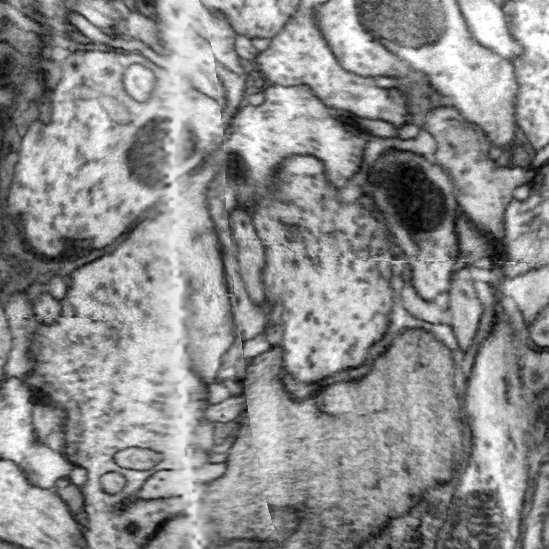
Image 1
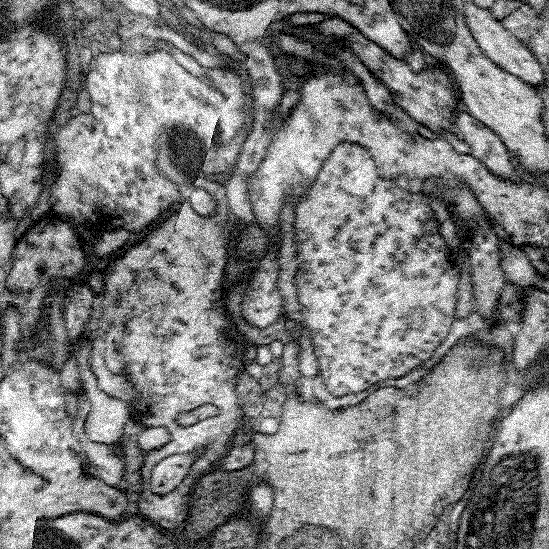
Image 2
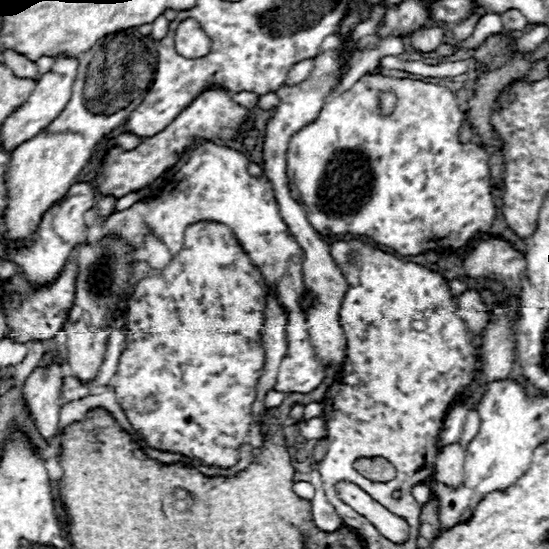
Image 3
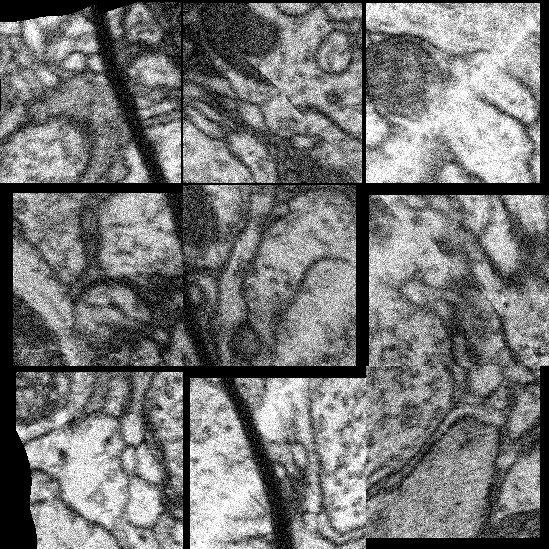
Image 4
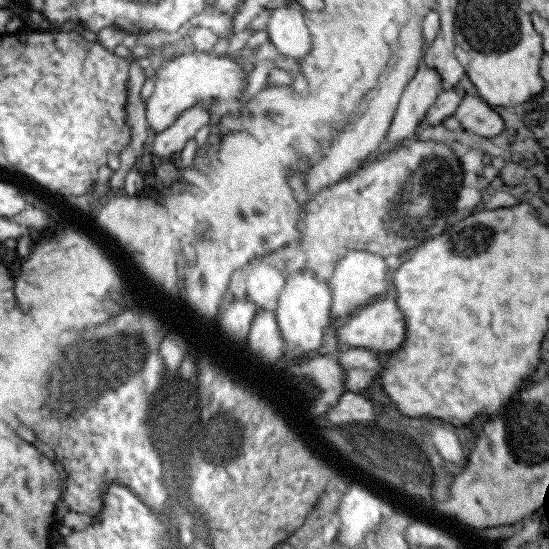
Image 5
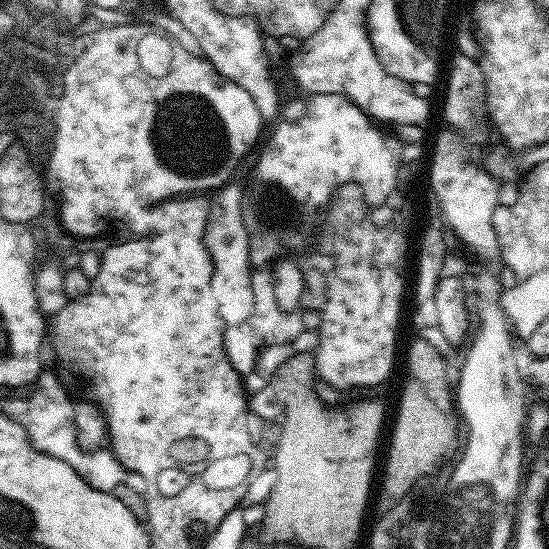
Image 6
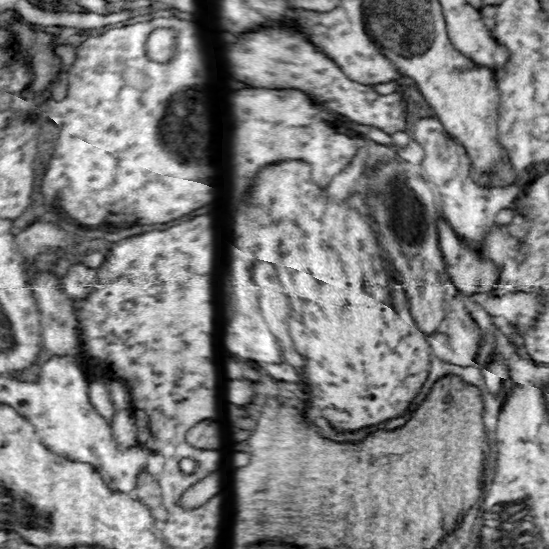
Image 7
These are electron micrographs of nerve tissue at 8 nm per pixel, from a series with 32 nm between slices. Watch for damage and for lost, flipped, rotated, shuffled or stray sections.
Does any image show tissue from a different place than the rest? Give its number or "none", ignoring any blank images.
5

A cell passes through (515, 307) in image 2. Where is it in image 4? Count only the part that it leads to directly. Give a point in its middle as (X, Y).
(498, 400)

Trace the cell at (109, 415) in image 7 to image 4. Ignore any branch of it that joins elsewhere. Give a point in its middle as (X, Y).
(128, 462)

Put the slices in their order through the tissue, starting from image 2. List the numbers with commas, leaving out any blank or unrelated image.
2, 4, 3, 7, 1, 6

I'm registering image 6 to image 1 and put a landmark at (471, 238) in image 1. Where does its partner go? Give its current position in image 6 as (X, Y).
(460, 247)

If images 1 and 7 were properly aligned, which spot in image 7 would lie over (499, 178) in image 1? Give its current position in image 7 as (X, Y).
(480, 197)

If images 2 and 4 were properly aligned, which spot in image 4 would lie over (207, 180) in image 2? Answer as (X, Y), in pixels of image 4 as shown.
(199, 273)

